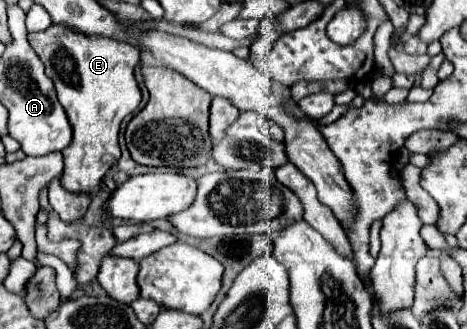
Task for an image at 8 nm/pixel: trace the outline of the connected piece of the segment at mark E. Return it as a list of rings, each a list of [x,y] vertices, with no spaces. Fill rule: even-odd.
[[[53,23],[45,31],[29,33],[29,43],[35,47],[37,55],[45,63],[47,75],[53,79],[59,101],[65,107],[69,123],[73,127],[73,139],[71,139],[69,147],[65,147],[61,151],[63,157],[65,157],[65,169],[63,169],[63,175],[61,175],[63,187],[69,189],[69,191],[97,193],[103,175],[121,157],[119,125],[141,103],[141,89],[135,81],[135,67],[141,61],[143,49],[139,49],[137,45],[131,45],[127,41],[117,41],[117,39],[111,39],[111,37],[101,37],[101,35],[89,37],[89,35],[83,35],[75,29],[71,29],[71,27],[57,25],[57,23]]]

